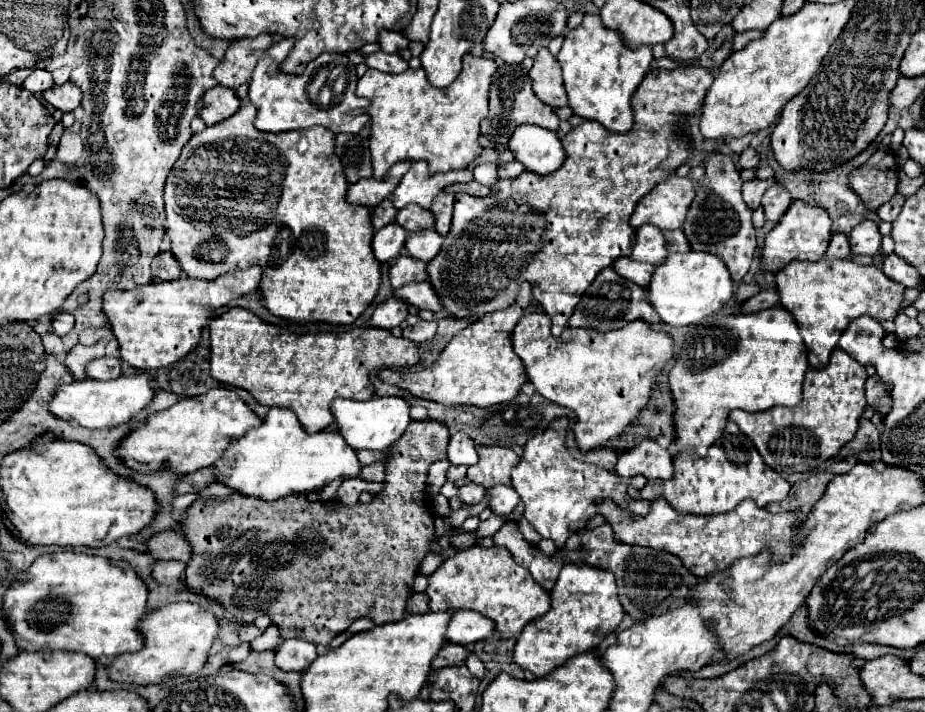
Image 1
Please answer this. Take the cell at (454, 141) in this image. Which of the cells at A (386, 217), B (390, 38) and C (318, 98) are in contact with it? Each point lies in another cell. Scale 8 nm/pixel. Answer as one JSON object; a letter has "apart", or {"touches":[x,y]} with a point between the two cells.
{"A":"apart","B":"apart","C":{"touches":[365,98]}}

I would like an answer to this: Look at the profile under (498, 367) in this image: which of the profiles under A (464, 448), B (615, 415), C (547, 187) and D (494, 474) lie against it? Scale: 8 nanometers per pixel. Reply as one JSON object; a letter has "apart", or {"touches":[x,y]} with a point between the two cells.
{"A":"apart","B":{"touches":[515,351]},"C":{"touches":[487,313]},"D":"apart"}

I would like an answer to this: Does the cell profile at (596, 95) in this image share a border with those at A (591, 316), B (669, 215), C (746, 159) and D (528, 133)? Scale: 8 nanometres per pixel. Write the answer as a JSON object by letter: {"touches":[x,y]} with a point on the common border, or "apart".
{"A":"apart","B":"apart","C":"apart","D":"apart"}

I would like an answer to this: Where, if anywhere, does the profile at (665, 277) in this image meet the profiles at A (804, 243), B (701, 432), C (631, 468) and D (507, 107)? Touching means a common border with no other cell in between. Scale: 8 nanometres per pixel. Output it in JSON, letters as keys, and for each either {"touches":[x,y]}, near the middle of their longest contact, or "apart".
{"A":"apart","B":{"touches":[698,322]},"C":"apart","D":"apart"}

